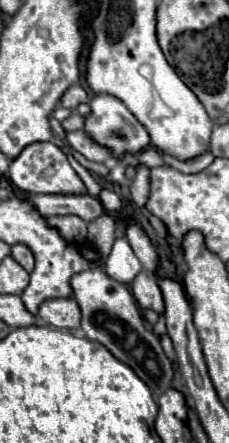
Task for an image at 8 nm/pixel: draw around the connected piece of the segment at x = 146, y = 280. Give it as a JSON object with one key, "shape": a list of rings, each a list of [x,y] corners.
{"shape":[[[141,272],[133,282],[131,282],[131,292],[137,300],[137,304],[143,308],[143,310],[155,310],[157,314],[163,312],[165,304],[163,304],[163,294],[161,294],[161,288],[157,284],[157,280],[147,274],[147,272]]]}

